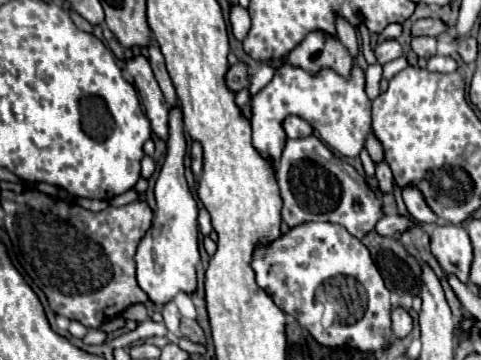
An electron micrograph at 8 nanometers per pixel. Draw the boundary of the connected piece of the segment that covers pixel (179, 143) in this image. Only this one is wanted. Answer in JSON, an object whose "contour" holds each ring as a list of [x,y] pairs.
{"contour":[[[181,105],[169,111],[169,137],[167,137],[167,153],[165,163],[159,171],[155,183],[155,199],[157,213],[151,229],[141,239],[137,247],[137,283],[149,295],[155,305],[165,305],[179,291],[191,293],[195,291],[195,265],[199,263],[199,247],[197,247],[197,203],[185,181],[185,131],[183,131],[183,115]]]}

